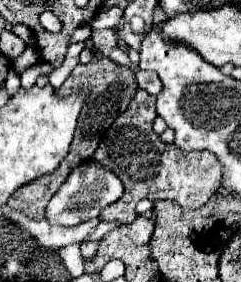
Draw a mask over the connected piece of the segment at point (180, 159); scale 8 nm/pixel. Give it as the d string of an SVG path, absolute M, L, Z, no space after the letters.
M137 90L129 108L113 122L111 130L105 134L103 142L95 152L95 160L111 168L123 182L125 194L101 212L101 220L117 220L121 224L131 224L135 214L135 204L143 198L155 200L175 200L181 208L201 208L217 190L221 190L223 166L211 152L183 152L177 146L161 142L153 132L155 96L145 90Z

